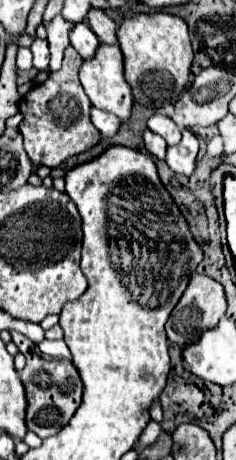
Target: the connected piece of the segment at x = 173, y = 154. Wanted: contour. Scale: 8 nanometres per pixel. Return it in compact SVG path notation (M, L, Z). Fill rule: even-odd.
M183 129L183 139L175 147L167 147L167 157L165 163L179 175L191 177L195 171L195 159L197 159L197 149L199 141L195 133L189 129Z

